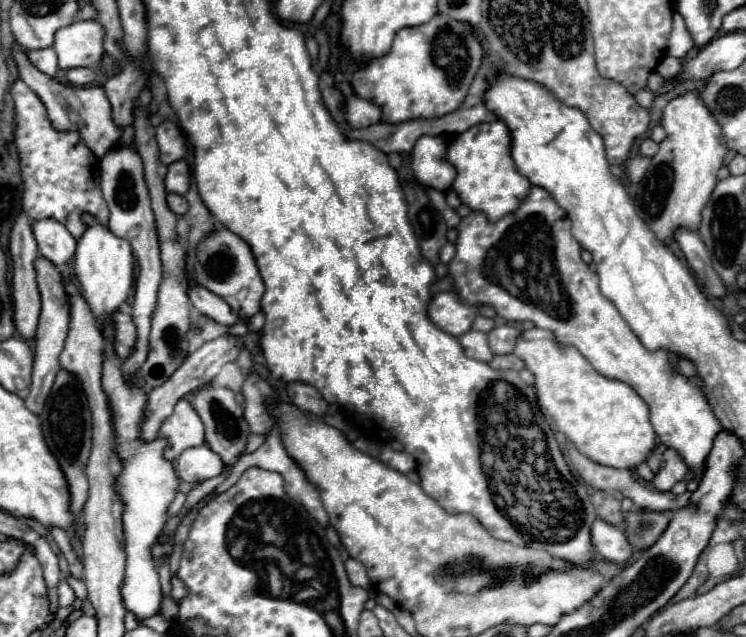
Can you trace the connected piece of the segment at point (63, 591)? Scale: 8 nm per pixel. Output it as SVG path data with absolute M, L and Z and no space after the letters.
M62 580L60 584L58 584L58 596L60 596L60 606L70 606L74 600L76 600L76 596L74 596L74 590L68 586L68 582L66 580Z

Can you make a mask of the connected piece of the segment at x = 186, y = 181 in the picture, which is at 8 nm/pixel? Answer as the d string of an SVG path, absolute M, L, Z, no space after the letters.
M178 160L168 166L168 192L176 192L184 196L190 188L190 166L186 160Z

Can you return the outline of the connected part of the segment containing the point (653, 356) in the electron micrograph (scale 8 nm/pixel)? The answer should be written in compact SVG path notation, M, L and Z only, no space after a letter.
M534 186L520 208L510 216L506 214L502 220L490 222L482 212L470 212L466 218L462 218L456 230L456 256L452 258L448 270L456 282L458 296L462 300L468 300L468 304L494 306L496 314L508 322L530 320L536 328L550 330L560 344L578 348L580 354L590 360L590 364L602 376L620 380L634 388L634 392L650 406L650 422L658 440L664 446L674 448L684 458L694 476L700 478L714 438L722 430L720 422L716 420L702 390L688 378L670 370L670 354L666 350L648 352L630 330L626 320L620 316L616 306L606 296L602 296L598 288L598 274L592 272L586 262L582 262L580 244L570 232L570 220L566 218L566 212L554 202L554 198L544 188Z

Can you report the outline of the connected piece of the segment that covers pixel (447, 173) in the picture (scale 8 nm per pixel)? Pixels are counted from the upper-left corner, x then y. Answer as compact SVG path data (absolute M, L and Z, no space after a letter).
M422 136L412 150L410 162L422 186L444 192L456 178L456 170L446 160L446 140L440 136Z

